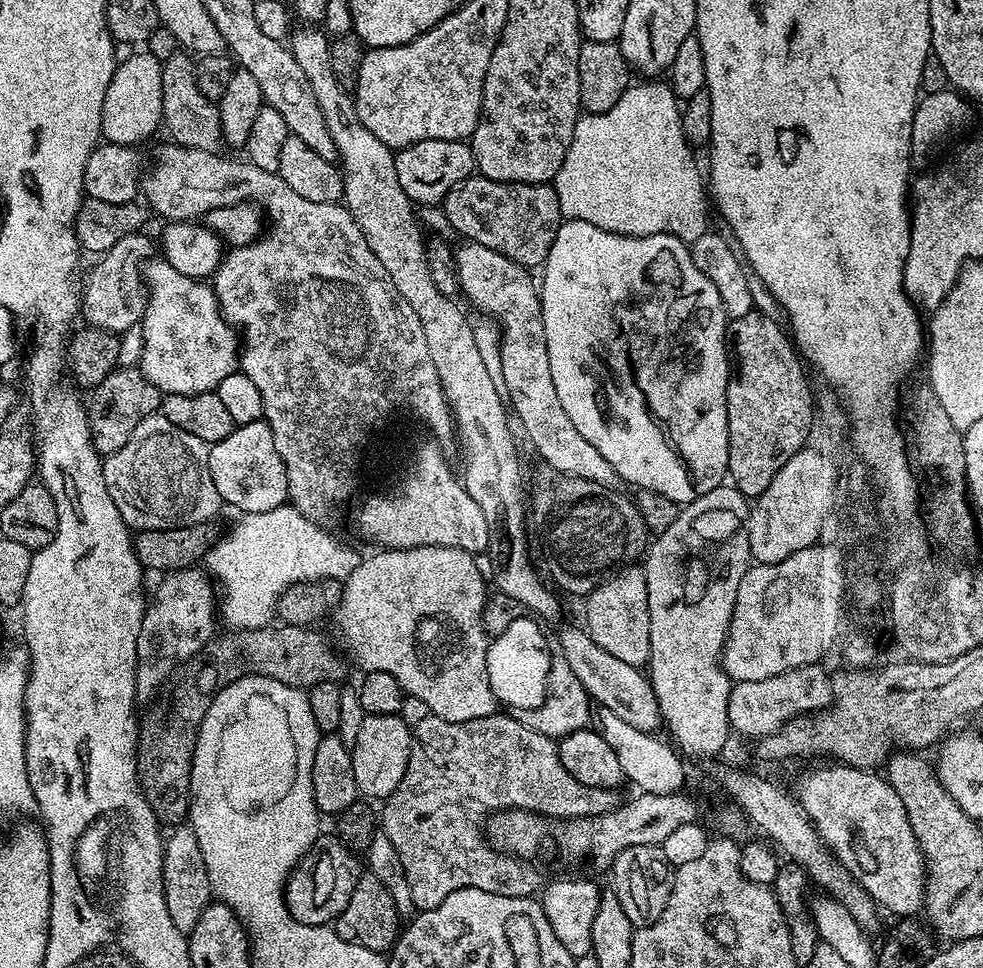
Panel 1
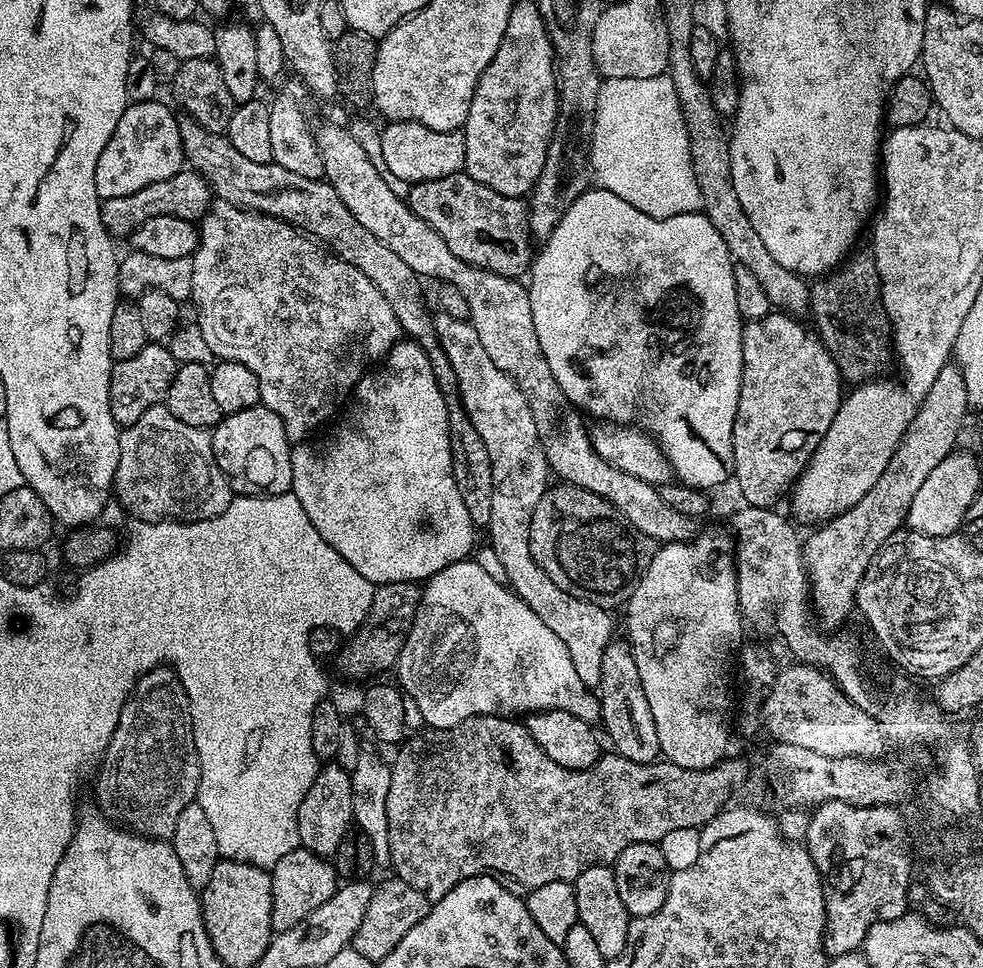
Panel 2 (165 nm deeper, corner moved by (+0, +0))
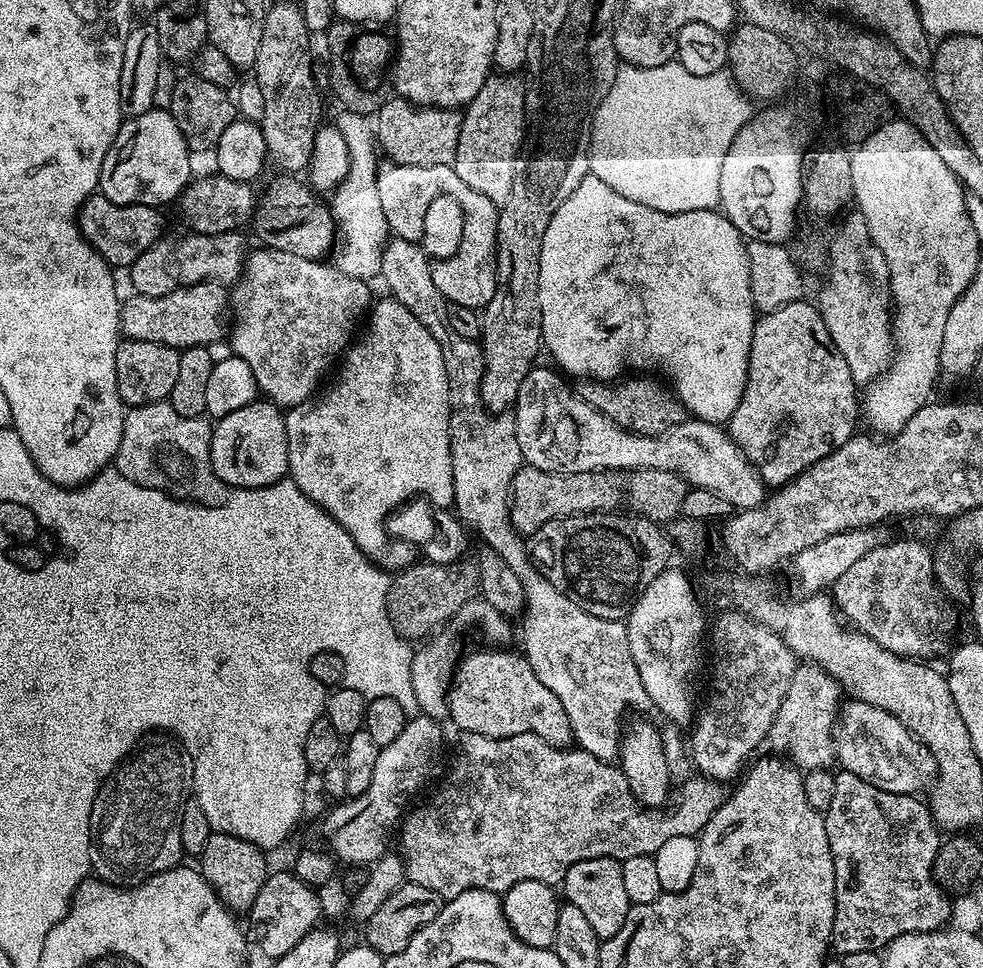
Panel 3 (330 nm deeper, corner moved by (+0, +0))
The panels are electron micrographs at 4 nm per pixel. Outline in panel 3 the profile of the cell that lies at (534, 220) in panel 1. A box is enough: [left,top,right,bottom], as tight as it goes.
[376,162,500,309]

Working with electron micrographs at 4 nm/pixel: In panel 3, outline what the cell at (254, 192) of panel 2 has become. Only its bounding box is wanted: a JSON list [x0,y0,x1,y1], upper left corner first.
[250,178,338,260]

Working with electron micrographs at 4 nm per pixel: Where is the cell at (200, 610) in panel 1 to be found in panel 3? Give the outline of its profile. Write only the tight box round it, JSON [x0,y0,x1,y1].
[88,744,194,886]

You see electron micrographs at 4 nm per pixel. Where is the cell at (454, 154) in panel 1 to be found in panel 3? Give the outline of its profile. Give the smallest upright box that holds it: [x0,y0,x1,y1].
[374,98,461,166]

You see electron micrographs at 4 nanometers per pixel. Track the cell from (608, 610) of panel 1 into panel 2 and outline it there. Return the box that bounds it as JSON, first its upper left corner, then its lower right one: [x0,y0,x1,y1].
[598,638,660,764]

